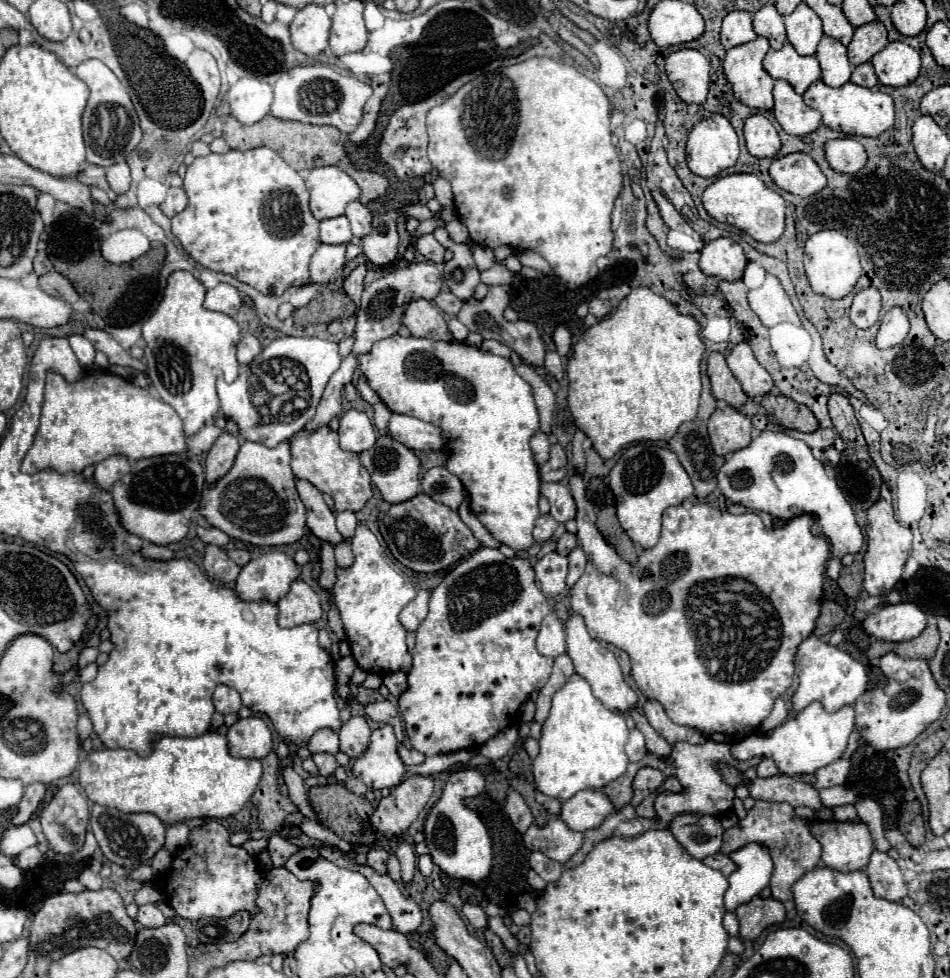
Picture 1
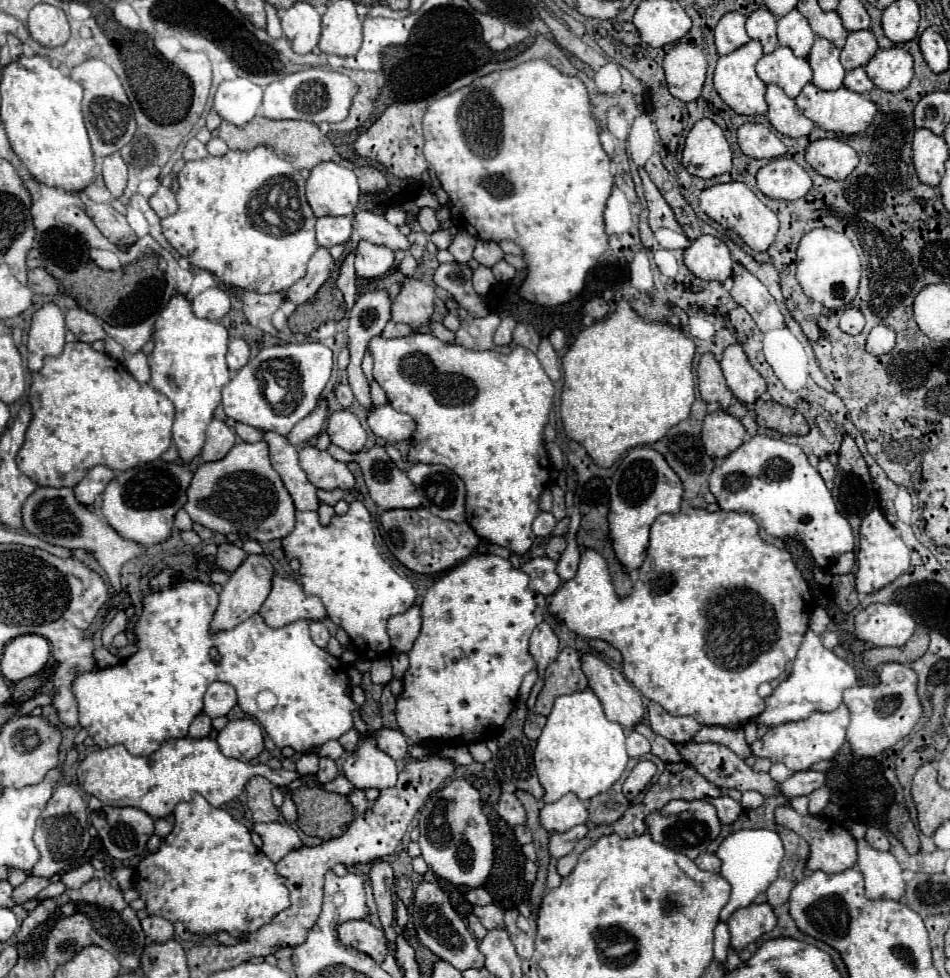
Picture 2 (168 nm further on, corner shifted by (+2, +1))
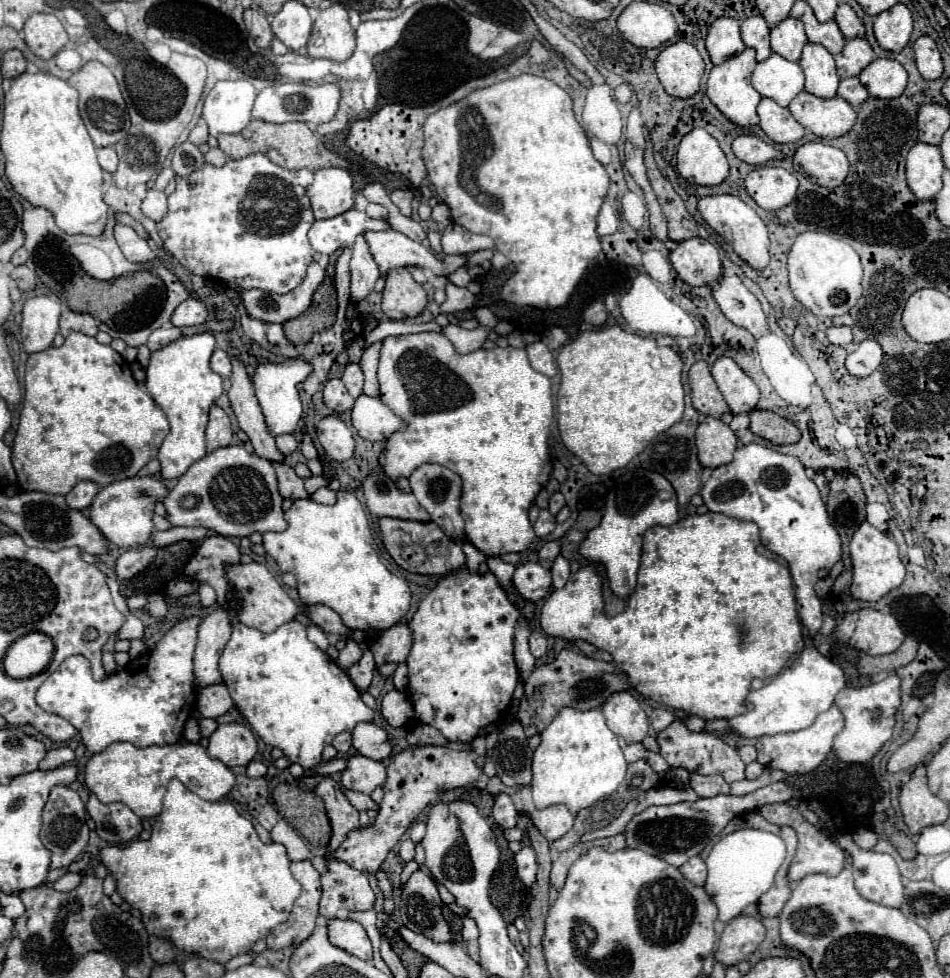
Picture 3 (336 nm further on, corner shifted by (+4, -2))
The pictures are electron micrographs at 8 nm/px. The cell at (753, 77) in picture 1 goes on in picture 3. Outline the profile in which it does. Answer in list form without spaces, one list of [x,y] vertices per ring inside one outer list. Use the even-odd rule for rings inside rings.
[[[746,47],[742,53],[732,55],[730,59],[726,59],[722,65],[716,65],[710,71],[708,77],[708,97],[710,101],[736,125],[740,127],[748,127],[748,125],[758,125],[758,113],[756,107],[760,103],[760,93],[750,85],[750,75],[756,67],[756,51],[752,51],[752,47]]]

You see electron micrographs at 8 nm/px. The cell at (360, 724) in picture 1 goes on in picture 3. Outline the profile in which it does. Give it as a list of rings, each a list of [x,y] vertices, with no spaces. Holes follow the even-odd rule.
[[[340,733],[340,735],[336,735],[332,745],[338,749],[338,753],[342,753],[342,755],[348,753],[352,749],[352,735],[350,733]]]

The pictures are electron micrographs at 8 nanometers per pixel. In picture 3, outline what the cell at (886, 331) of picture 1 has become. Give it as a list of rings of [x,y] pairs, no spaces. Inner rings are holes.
[[[866,339],[856,347],[854,353],[848,355],[846,369],[856,377],[866,377],[882,363],[882,353],[884,351],[876,339]]]

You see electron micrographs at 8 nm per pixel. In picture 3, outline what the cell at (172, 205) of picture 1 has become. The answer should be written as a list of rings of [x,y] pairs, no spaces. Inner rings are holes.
[[[150,189],[146,199],[142,201],[142,213],[146,217],[150,217],[152,221],[160,221],[168,211],[168,205],[166,205],[166,195],[162,191],[156,191],[156,189]]]

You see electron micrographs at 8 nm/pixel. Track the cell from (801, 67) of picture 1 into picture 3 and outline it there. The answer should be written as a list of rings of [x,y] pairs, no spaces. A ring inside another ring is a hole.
[[[772,53],[766,61],[760,61],[752,73],[752,87],[770,97],[782,107],[804,89],[804,71],[796,61],[788,61],[778,53]]]

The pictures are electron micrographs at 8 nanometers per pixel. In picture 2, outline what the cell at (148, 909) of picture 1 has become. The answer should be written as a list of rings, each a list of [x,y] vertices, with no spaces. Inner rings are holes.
[[[146,916],[142,920],[142,928],[144,934],[152,940],[152,942],[166,942],[170,938],[174,938],[174,928],[168,920],[160,918],[160,916]]]

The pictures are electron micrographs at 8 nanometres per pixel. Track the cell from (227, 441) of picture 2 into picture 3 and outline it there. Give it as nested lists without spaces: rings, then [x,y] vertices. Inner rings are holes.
[[[212,405],[210,409],[210,421],[208,421],[208,427],[206,427],[206,447],[208,447],[208,453],[220,449],[220,447],[228,447],[232,443],[232,427],[230,427],[230,419],[228,415]]]

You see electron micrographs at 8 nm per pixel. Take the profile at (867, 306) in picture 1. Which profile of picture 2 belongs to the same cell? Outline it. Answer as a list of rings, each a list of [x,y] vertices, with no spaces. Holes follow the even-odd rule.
[[[848,308],[848,310],[842,314],[838,326],[840,326],[840,330],[842,330],[844,334],[856,336],[856,334],[860,334],[862,328],[864,328],[864,316],[862,316],[856,308]]]

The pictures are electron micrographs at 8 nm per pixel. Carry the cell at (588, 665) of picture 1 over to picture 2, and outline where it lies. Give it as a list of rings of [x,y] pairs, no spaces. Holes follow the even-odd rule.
[[[582,652],[582,668],[590,676],[590,690],[600,698],[604,714],[610,722],[634,728],[644,718],[642,694],[612,666],[604,664],[592,652]]]

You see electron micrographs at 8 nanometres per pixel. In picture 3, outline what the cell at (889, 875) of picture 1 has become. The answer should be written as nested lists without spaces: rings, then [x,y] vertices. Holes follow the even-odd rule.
[[[836,835],[836,841],[852,857],[858,893],[874,903],[900,907],[904,901],[904,887],[896,861],[886,853],[860,849],[850,835]]]

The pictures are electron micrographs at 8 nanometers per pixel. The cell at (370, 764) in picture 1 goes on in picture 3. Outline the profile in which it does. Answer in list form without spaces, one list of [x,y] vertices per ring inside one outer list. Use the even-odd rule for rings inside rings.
[[[352,755],[342,771],[342,787],[370,795],[376,787],[386,783],[386,767],[380,761],[364,755]]]

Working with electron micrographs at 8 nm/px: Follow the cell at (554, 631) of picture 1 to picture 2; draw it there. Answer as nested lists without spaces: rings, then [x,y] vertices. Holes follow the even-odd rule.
[[[546,622],[538,624],[530,636],[530,656],[536,660],[538,676],[543,679],[546,666],[558,656],[558,638]]]

